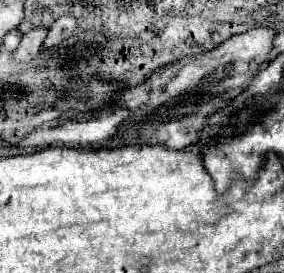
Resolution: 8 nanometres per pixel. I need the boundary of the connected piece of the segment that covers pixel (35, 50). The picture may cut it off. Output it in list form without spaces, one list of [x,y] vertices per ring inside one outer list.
[[[35,28],[31,32],[27,32],[23,38],[21,38],[21,44],[19,48],[29,48],[29,54],[31,56],[41,56],[41,44],[47,36],[47,30],[45,28]]]

